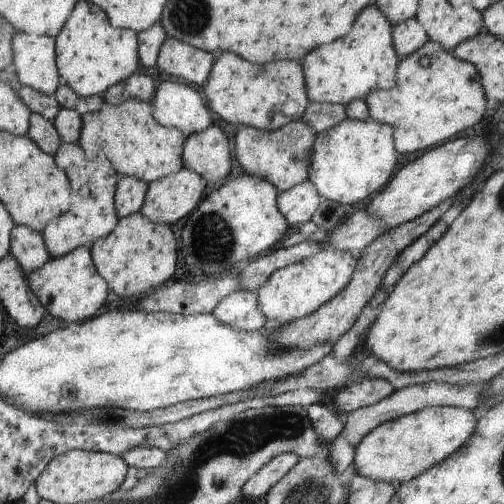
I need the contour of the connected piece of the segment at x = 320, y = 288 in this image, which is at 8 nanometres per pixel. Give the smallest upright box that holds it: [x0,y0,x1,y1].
[256,249,356,323]

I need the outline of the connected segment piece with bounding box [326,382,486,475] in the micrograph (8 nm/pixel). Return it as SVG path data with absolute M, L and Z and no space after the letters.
M431 382L410 385L399 391L394 391L390 396L383 398L376 404L350 411L348 420L343 424L342 432L327 446L326 459L335 467L336 475L346 474L352 468L356 445L366 433L372 432L380 423L391 421L431 406L460 407L472 411L482 403L481 390L485 384L457 387L446 383Z

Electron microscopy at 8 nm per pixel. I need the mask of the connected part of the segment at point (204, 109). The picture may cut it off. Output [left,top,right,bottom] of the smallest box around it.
[149,80,212,137]

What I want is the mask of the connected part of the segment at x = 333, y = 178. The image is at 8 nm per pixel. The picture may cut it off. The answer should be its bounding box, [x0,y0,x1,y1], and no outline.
[308,118,398,205]

